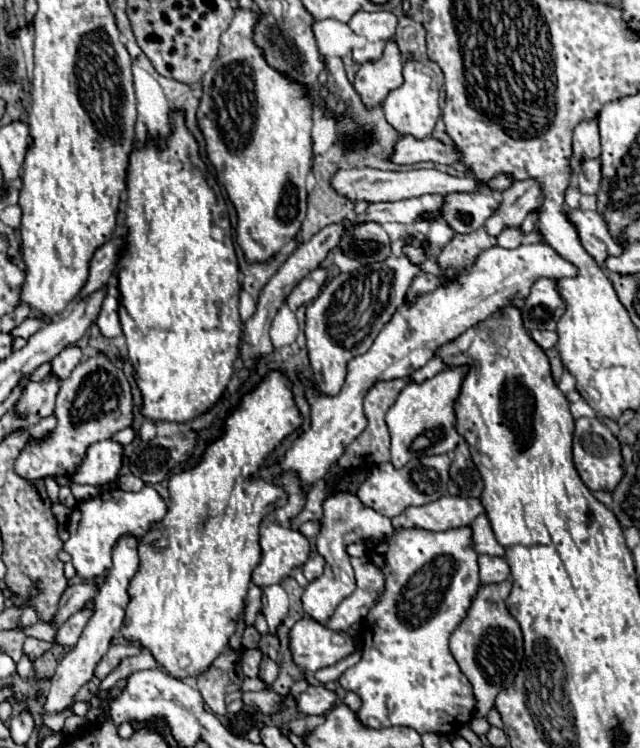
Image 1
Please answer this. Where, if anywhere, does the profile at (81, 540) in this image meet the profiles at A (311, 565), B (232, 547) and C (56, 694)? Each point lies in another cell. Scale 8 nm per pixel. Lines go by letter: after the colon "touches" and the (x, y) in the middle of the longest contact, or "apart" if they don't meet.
A: apart
B: touches (157, 521)
C: touches (114, 548)

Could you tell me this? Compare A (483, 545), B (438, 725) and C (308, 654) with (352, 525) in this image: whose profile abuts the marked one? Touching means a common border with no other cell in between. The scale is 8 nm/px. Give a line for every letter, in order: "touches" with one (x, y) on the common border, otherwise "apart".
A: apart
B: touches (386, 538)
C: touches (315, 619)

